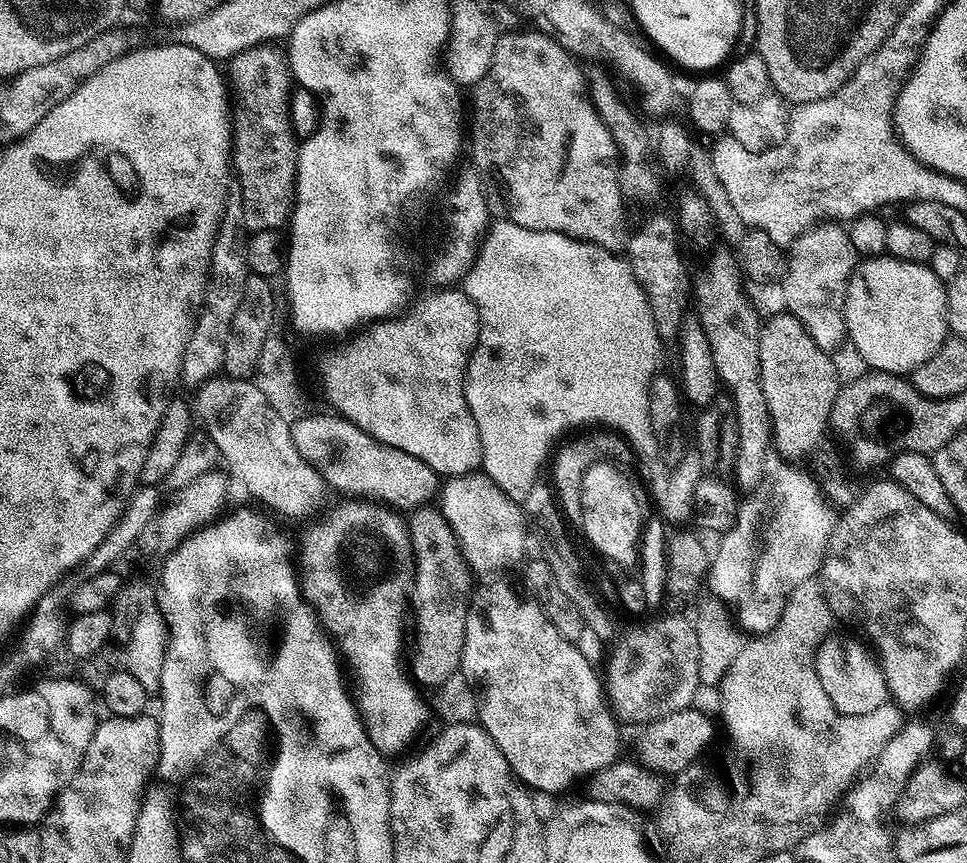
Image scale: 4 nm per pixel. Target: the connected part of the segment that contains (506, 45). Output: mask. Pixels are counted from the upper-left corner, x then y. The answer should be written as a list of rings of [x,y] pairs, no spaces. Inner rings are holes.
[[[528,30],[532,32],[508,32],[505,31],[500,39],[496,41],[496,52],[492,55],[490,70],[471,89],[472,104],[470,100],[470,144],[472,140],[472,160],[481,168],[479,171],[485,177],[497,176],[502,183],[508,187],[508,197],[504,204],[508,207],[507,219],[513,220],[518,226],[530,230],[542,230],[543,232],[561,232],[572,236],[576,240],[585,240],[591,244],[602,246],[607,252],[623,253],[628,246],[630,227],[628,220],[624,217],[626,201],[620,192],[620,162],[617,159],[616,142],[606,122],[602,120],[596,108],[592,104],[592,97],[586,83],[586,75],[579,68],[577,57],[560,45],[552,36],[539,30]]]

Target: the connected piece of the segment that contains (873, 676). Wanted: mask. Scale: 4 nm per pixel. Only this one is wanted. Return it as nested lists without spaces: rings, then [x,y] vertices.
[[[828,635],[816,652],[818,682],[822,682],[826,698],[830,698],[830,702],[840,715],[874,714],[874,710],[878,710],[890,700],[886,678],[880,669],[880,661],[870,651],[867,643],[859,644],[855,640],[857,639],[855,635],[852,635],[853,637],[836,635]]]

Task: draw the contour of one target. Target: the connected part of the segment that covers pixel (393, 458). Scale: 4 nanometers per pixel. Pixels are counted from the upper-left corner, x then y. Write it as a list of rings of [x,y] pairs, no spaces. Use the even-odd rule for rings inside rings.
[[[309,414],[291,423],[298,454],[314,466],[329,489],[338,488],[342,494],[363,494],[398,510],[415,510],[437,495],[438,477],[426,462],[406,454],[406,450],[378,442],[342,415],[331,415]]]

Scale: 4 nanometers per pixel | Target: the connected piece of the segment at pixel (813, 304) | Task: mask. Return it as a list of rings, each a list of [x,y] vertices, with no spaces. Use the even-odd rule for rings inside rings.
[[[817,222],[807,228],[798,239],[792,241],[787,249],[788,265],[784,271],[782,287],[784,287],[783,307],[792,315],[797,316],[806,326],[806,334],[818,342],[823,352],[835,353],[835,348],[846,340],[846,322],[844,321],[844,307],[846,306],[846,286],[852,271],[856,269],[858,257],[854,250],[854,242],[850,242],[847,227],[840,222]]]

